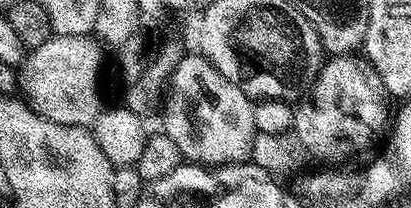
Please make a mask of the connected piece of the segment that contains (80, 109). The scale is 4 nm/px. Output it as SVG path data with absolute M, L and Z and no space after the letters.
M55 34L49 35L49 40L44 40L36 49L29 51L25 55L23 64L18 68L18 92L25 104L32 108L44 120L50 122L58 122L66 126L78 126L79 128L88 128L98 118L98 114L102 111L102 103L100 104L100 52L101 47L93 40L91 35L87 36L58 36Z

